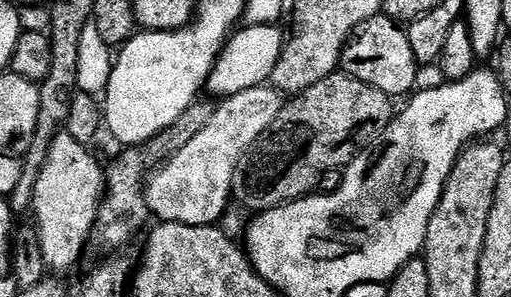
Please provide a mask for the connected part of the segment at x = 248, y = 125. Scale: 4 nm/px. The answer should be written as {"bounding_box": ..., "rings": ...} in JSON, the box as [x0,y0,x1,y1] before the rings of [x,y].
{"bounding_box":[146,84,283,225],"rings":[[[269,84],[257,85],[225,98],[215,108],[212,119],[208,119],[208,125],[200,131],[200,135],[195,135],[189,143],[184,143],[176,155],[172,155],[169,161],[149,174],[146,182],[146,206],[150,208],[151,214],[158,217],[159,222],[171,221],[185,225],[213,225],[221,222],[228,209],[226,204],[231,204],[232,201],[232,179],[236,163],[244,151],[252,147],[254,140],[274,122],[276,115],[280,115],[283,104],[283,94]]]}

